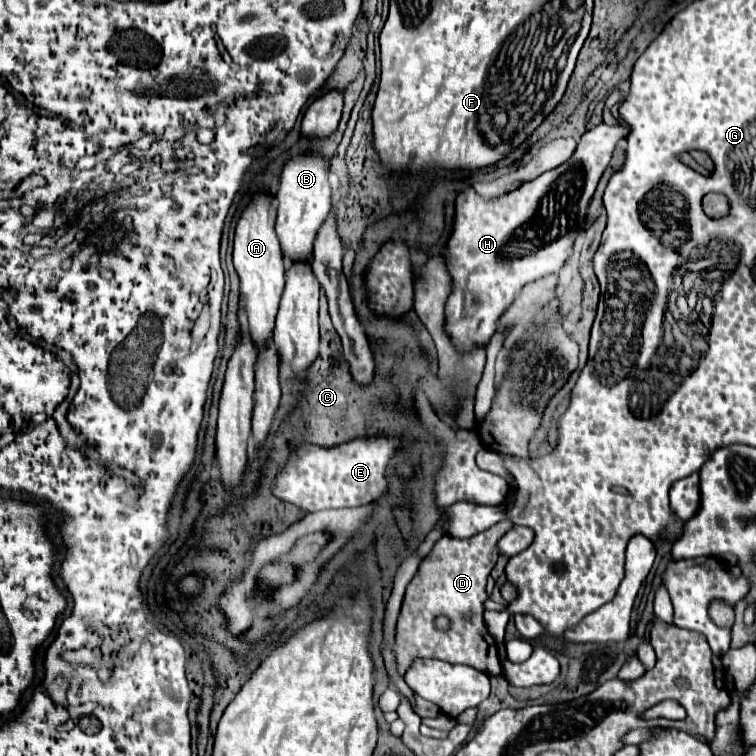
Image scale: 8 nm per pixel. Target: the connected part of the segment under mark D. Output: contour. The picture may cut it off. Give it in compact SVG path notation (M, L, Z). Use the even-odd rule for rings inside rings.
M502 520L492 528L472 536L472 538L454 538L442 536L432 552L428 554L416 576L406 588L402 602L402 612L396 624L396 660L398 672L404 674L416 658L438 658L450 664L468 664L476 670L486 672L488 676L502 674L502 664L498 660L496 640L490 636L484 624L486 610L486 578L496 566L498 550L496 542L512 528L510 520ZM446 616L450 620L448 628L438 628L436 618Z

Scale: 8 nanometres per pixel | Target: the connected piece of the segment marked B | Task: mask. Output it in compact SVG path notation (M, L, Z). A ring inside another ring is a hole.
M304 154L286 162L278 188L278 218L276 234L282 246L286 264L308 262L314 252L314 240L322 222L330 214L330 184L328 184L328 164L314 154Z

